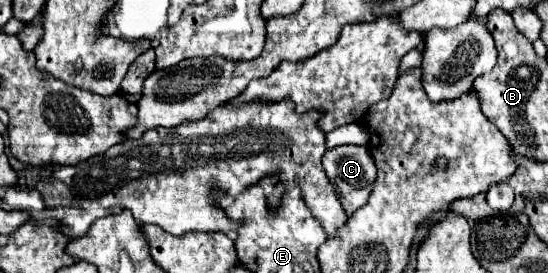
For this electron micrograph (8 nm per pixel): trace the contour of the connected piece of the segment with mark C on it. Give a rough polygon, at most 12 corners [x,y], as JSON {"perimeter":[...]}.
{"perimeter":[[342,145],[322,165],[344,211],[364,207],[376,181],[366,147]]}

